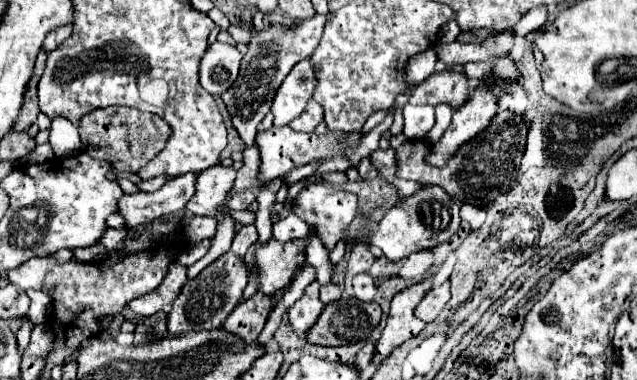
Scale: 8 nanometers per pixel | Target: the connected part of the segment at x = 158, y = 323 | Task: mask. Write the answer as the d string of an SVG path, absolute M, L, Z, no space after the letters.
M159 311L151 317L141 317L137 321L135 331L133 331L133 345L159 343L165 337L167 337L167 315Z

